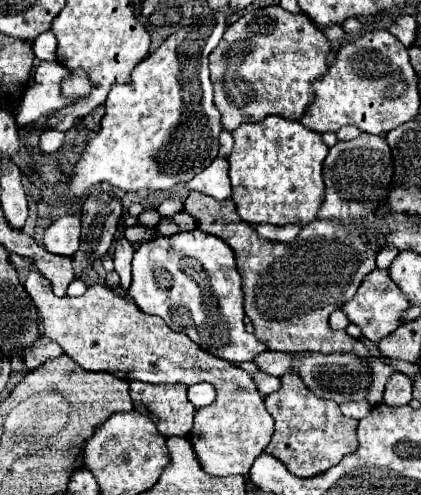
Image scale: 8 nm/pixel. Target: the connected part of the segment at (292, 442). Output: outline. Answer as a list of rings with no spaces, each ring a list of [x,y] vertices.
[[[284,374],[282,388],[266,396],[266,408],[272,414],[276,426],[266,454],[278,458],[298,478],[312,478],[328,468],[336,466],[346,454],[356,452],[356,420],[340,414],[340,408],[332,400],[322,400],[310,392],[296,374]]]

